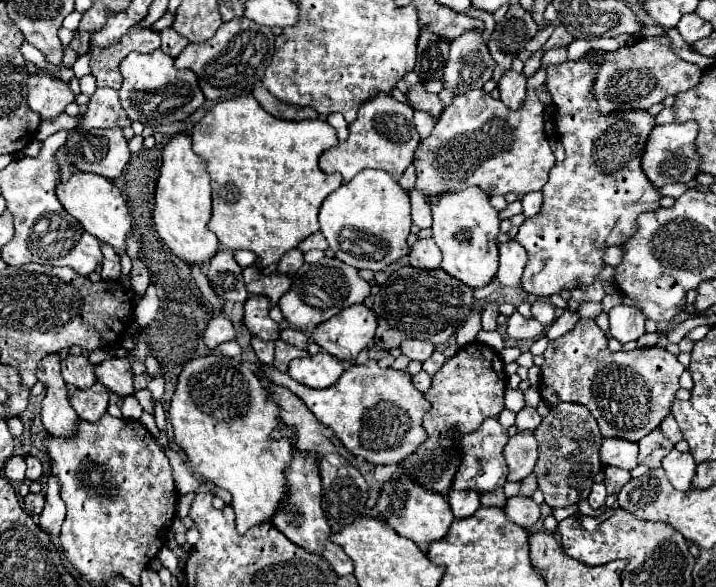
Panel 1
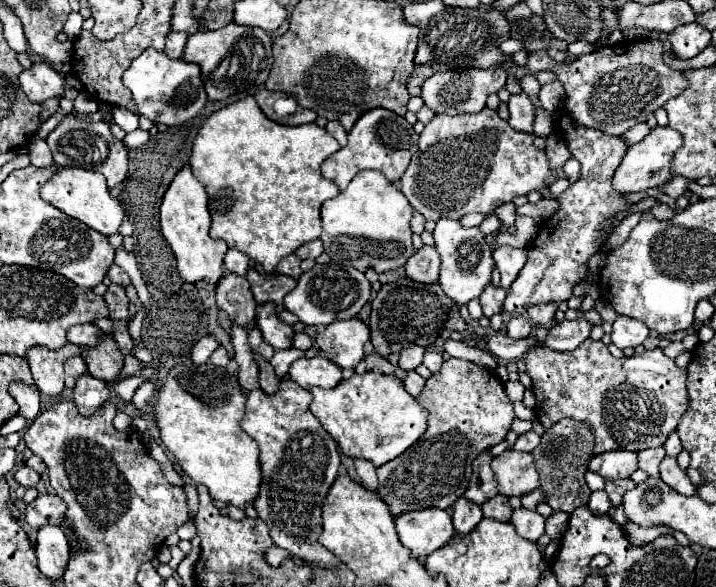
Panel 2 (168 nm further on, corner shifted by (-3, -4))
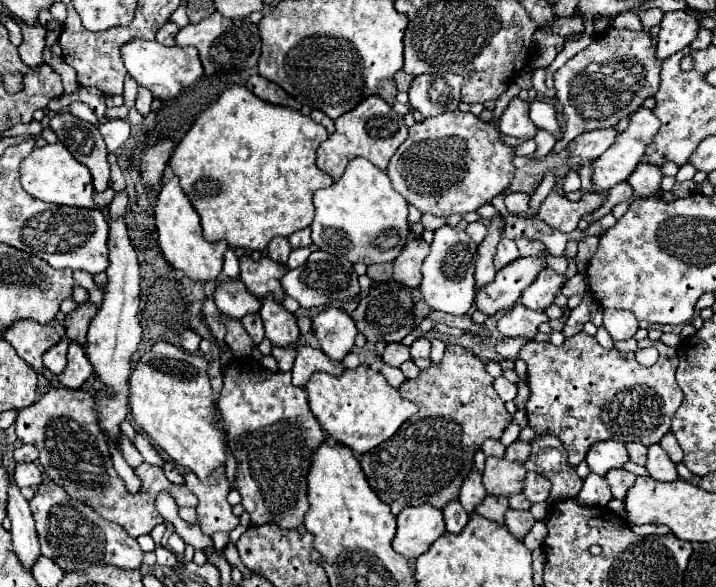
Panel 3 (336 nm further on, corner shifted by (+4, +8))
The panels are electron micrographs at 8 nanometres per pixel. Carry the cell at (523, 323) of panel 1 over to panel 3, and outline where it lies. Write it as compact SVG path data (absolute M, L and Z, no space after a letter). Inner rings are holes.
M516 302L512 308L508 308L500 316L498 332L506 338L528 338L528 340L532 340L542 322L548 322L548 316L544 312L530 310L524 304Z

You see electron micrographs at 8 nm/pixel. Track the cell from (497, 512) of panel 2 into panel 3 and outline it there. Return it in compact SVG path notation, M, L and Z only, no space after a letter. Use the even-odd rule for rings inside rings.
M486 496L484 502L476 508L476 514L494 520L496 524L504 524L504 514L508 510L508 498L496 498L496 496Z

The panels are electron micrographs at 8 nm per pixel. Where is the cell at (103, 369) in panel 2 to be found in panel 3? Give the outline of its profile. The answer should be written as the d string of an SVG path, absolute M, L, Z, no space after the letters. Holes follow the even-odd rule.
M86 300L84 304L78 304L78 308L70 314L66 314L64 318L64 326L66 326L66 336L74 342L80 342L84 344L86 342L86 332L88 332L88 326L90 326L90 320L94 318L96 314L96 306Z

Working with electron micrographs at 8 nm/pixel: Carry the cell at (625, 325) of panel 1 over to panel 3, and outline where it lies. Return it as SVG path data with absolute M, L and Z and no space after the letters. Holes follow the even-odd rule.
M604 310L604 328L612 340L628 340L638 330L638 320L628 310Z

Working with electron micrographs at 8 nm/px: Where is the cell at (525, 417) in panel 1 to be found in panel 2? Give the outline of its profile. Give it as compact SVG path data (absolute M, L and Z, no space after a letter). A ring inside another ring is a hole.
M533 430L531 432L525 432L525 434L521 434L519 438L517 438L517 442L513 444L513 448L515 450L521 450L521 452L531 452L537 444L539 444L539 434L535 434Z

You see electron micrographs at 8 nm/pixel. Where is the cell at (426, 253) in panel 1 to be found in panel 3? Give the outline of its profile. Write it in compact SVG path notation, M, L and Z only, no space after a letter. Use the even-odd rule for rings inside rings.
M408 240L400 256L394 260L394 274L392 280L406 286L406 288L418 288L420 284L420 268L426 258L430 244L418 242L418 240Z

